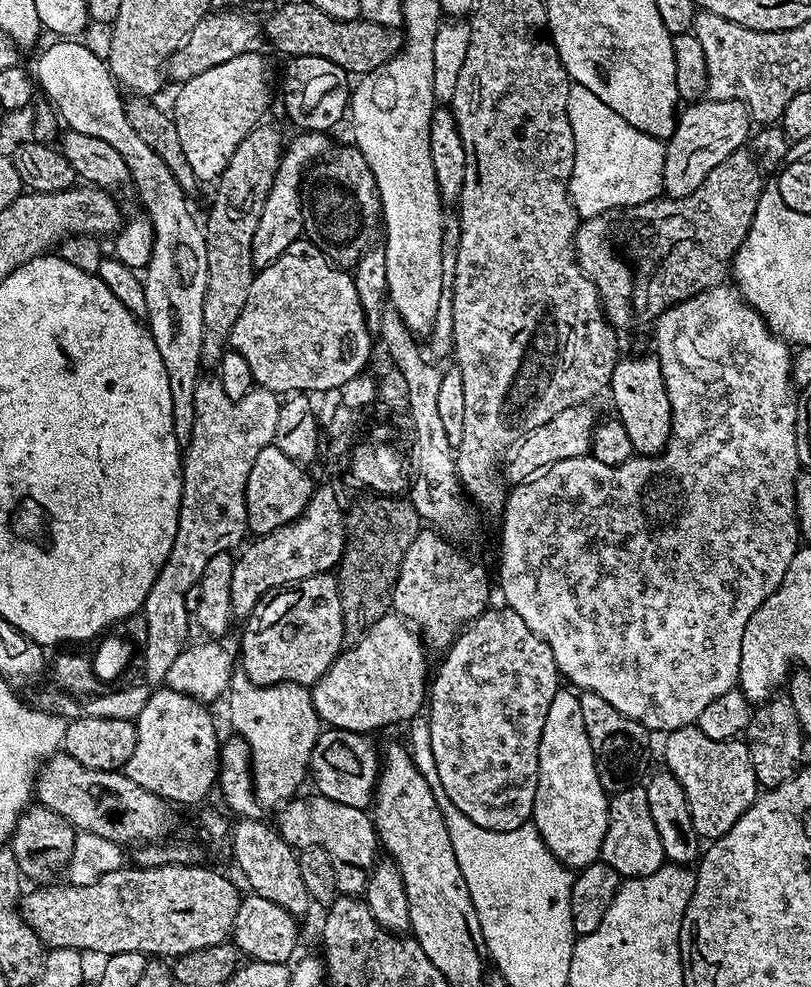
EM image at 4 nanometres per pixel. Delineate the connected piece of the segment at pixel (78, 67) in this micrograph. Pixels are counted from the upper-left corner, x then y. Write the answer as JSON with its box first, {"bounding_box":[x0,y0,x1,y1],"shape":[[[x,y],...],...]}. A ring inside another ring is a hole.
{"bounding_box":[34,38,206,446],"shape":[[[62,38],[59,40],[54,41],[56,43],[50,45],[38,58],[38,62],[36,64],[36,72],[34,68],[34,78],[37,82],[37,85],[40,86],[45,94],[43,94],[47,101],[52,104],[56,114],[59,116],[59,119],[63,122],[63,125],[71,132],[76,132],[80,134],[87,134],[92,138],[99,138],[104,142],[113,146],[114,150],[118,150],[119,156],[122,158],[124,163],[127,166],[129,181],[131,182],[132,187],[134,186],[136,190],[136,194],[143,206],[141,208],[143,213],[148,217],[151,222],[152,226],[152,246],[151,246],[151,256],[150,260],[144,269],[143,275],[143,282],[144,282],[144,293],[146,294],[146,306],[147,306],[147,314],[145,316],[146,319],[146,326],[148,331],[150,332],[156,349],[158,350],[158,354],[162,359],[162,364],[164,369],[166,369],[166,376],[170,383],[170,398],[171,398],[171,414],[174,417],[174,436],[175,440],[179,442],[182,446],[188,444],[190,438],[190,432],[194,426],[194,390],[196,389],[196,384],[200,379],[200,373],[198,373],[199,368],[202,368],[202,361],[201,361],[201,346],[202,346],[202,338],[204,337],[204,323],[202,322],[202,299],[205,298],[205,290],[206,290],[206,244],[205,244],[205,236],[203,227],[198,223],[196,224],[196,220],[193,214],[190,212],[188,208],[188,204],[186,202],[187,197],[186,193],[179,188],[178,182],[176,182],[176,178],[172,175],[172,172],[166,166],[166,163],[157,155],[157,153],[153,152],[149,146],[147,146],[144,141],[141,140],[139,135],[132,129],[130,123],[128,123],[128,119],[126,118],[125,108],[124,108],[124,100],[117,86],[115,80],[112,77],[112,72],[109,70],[107,66],[107,61],[103,58],[100,58],[94,54],[94,52],[90,52],[88,48],[83,44],[83,42],[72,39],[72,38]]]}

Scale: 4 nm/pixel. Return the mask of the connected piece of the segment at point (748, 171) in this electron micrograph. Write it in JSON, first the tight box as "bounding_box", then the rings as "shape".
{"bounding_box":[576,147,766,330],"shape":[[[747,147],[739,148],[734,150],[734,154],[730,154],[722,162],[718,162],[718,166],[714,166],[714,170],[710,170],[710,174],[706,174],[702,186],[698,186],[698,190],[694,190],[688,196],[683,196],[677,200],[657,198],[650,202],[635,204],[629,208],[606,210],[602,214],[589,216],[577,223],[576,260],[580,263],[580,269],[590,278],[590,282],[594,282],[594,286],[600,295],[600,306],[604,310],[604,317],[613,328],[623,330],[623,328],[636,328],[639,324],[651,325],[667,308],[672,308],[678,302],[682,302],[699,292],[709,292],[714,286],[725,283],[729,279],[732,259],[738,254],[738,250],[754,222],[754,210],[758,210],[758,198],[760,192],[764,190],[766,180],[764,176],[762,178],[760,175],[762,175],[760,161]]]}

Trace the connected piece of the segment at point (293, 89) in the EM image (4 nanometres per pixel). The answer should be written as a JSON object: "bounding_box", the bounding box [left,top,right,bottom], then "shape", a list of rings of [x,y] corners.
{"bounding_box":[278,56,350,133],"shape":[[[294,56],[287,61],[284,68],[284,77],[278,84],[278,96],[284,99],[284,112],[297,125],[297,129],[306,132],[327,133],[328,128],[332,128],[340,119],[345,119],[346,113],[350,108],[350,76],[344,71],[342,66],[330,62],[330,58],[321,56]]]}

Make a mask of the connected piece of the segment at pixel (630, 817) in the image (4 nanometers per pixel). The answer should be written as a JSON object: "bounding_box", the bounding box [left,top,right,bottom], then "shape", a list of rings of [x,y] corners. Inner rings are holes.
{"bounding_box":[600,786,665,878],"shape":[[[633,786],[615,793],[608,801],[606,838],[602,838],[600,860],[610,865],[622,878],[654,874],[665,864],[662,842],[650,815],[650,805],[643,786]]]}

